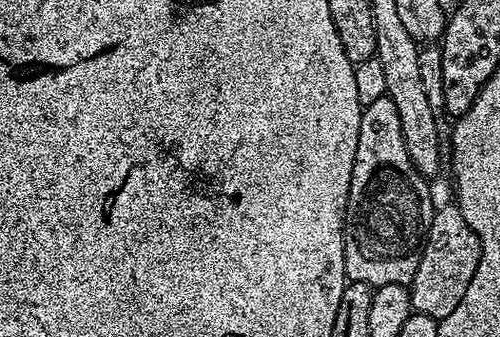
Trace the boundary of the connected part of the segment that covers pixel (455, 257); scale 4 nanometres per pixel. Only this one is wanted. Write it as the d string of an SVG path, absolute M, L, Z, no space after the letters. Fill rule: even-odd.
M439 210L434 214L428 233L426 234L426 239L422 242L420 265L416 265L416 273L408 285L415 312L439 321L444 317L448 317L448 313L452 313L452 309L456 309L456 305L460 305L460 301L464 301L464 293L468 293L468 285L472 285L474 270L476 269L476 265L480 265L481 256L482 246L480 245L480 241L476 237L476 233L468 225L468 221L464 221L464 217L458 210Z

